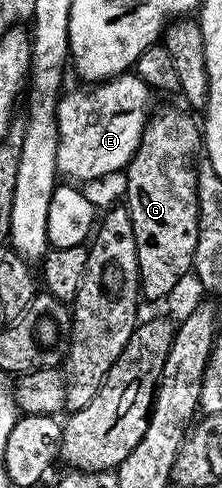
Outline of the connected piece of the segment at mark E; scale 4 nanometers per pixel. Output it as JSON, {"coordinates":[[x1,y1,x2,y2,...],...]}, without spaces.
{"coordinates":[[134,73,114,75,112,79,84,87,87,87,84,91,71,91,68,95,66,92,55,110,59,126,57,172,64,180,79,185,90,179,103,179,114,171,122,172,137,153,137,145,153,111,152,90]]}

